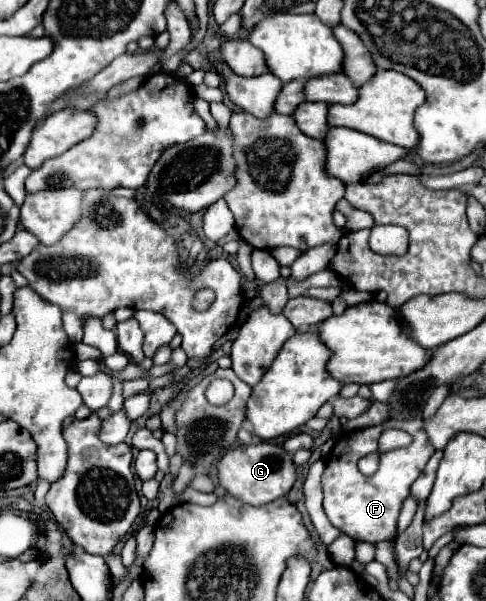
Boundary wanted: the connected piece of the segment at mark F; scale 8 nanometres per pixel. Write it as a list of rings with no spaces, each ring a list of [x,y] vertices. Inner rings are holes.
[[[391,419],[375,427],[365,427],[365,429],[357,429],[351,433],[343,433],[331,451],[327,459],[327,469],[323,473],[325,515],[337,529],[341,529],[345,535],[349,535],[355,541],[379,543],[379,541],[393,539],[401,505],[409,497],[409,487],[419,477],[419,473],[423,471],[423,467],[427,465],[433,453],[435,449],[431,449],[427,435],[421,429],[421,419],[403,419],[403,421]],[[385,429],[407,431],[413,437],[413,443],[409,447],[381,453],[377,473],[371,477],[365,477],[357,469],[357,461],[377,451],[377,439],[381,431]]]

